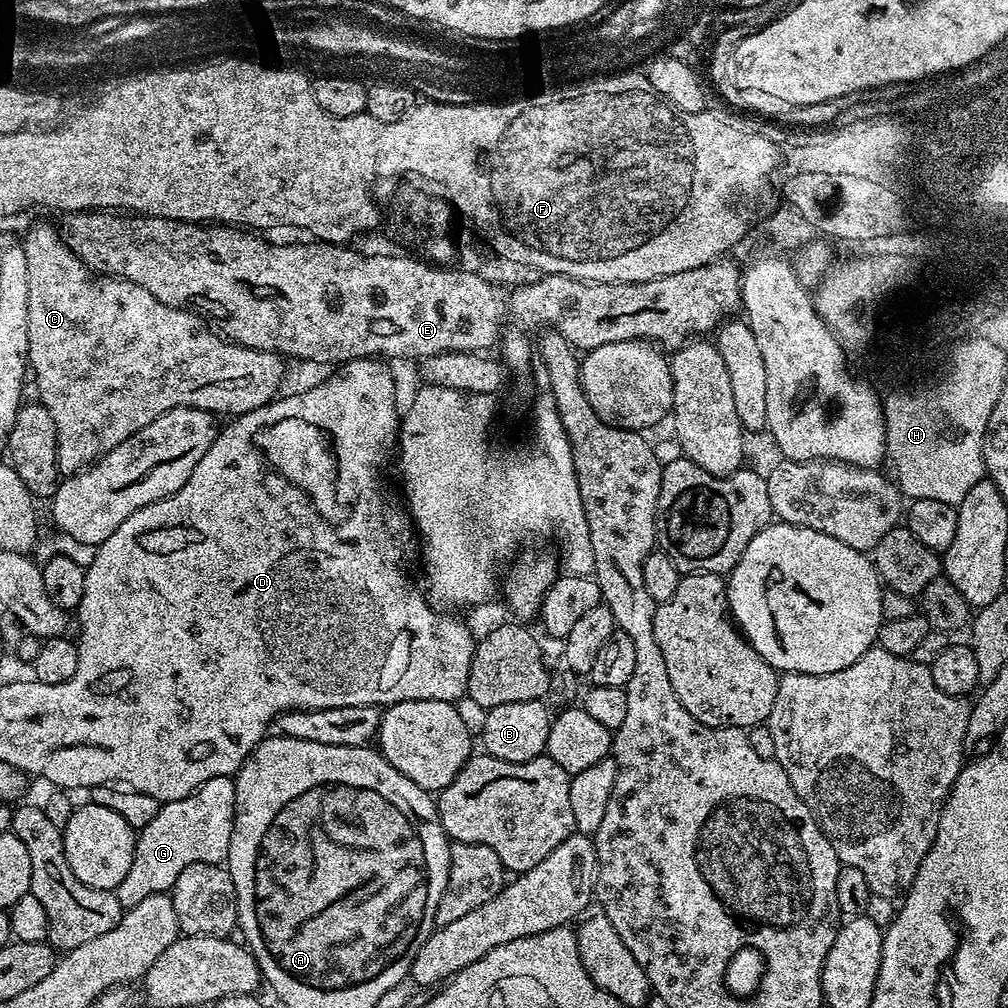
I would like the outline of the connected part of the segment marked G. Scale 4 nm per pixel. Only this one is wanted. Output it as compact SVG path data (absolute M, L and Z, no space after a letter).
M230 776L210 778L210 782L186 798L161 803L158 814L154 814L154 822L139 829L134 862L126 878L122 878L114 890L121 909L138 906L142 898L150 898L159 892L171 893L174 882L178 882L178 874L182 874L186 866L194 866L198 862L218 864L227 861L235 821L236 782Z

